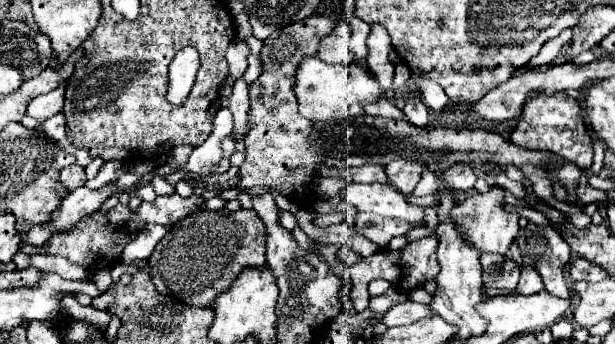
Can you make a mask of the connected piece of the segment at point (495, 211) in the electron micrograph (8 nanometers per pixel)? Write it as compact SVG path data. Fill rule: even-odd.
M492 187L490 193L486 195L480 195L480 193L470 193L462 203L458 203L454 209L452 209L452 223L456 225L460 237L464 241L468 241L470 247L474 247L476 251L480 253L498 253L498 255L504 255L516 233L518 233L518 215L516 213L510 213L504 209L504 201L502 201L504 193L500 187Z

